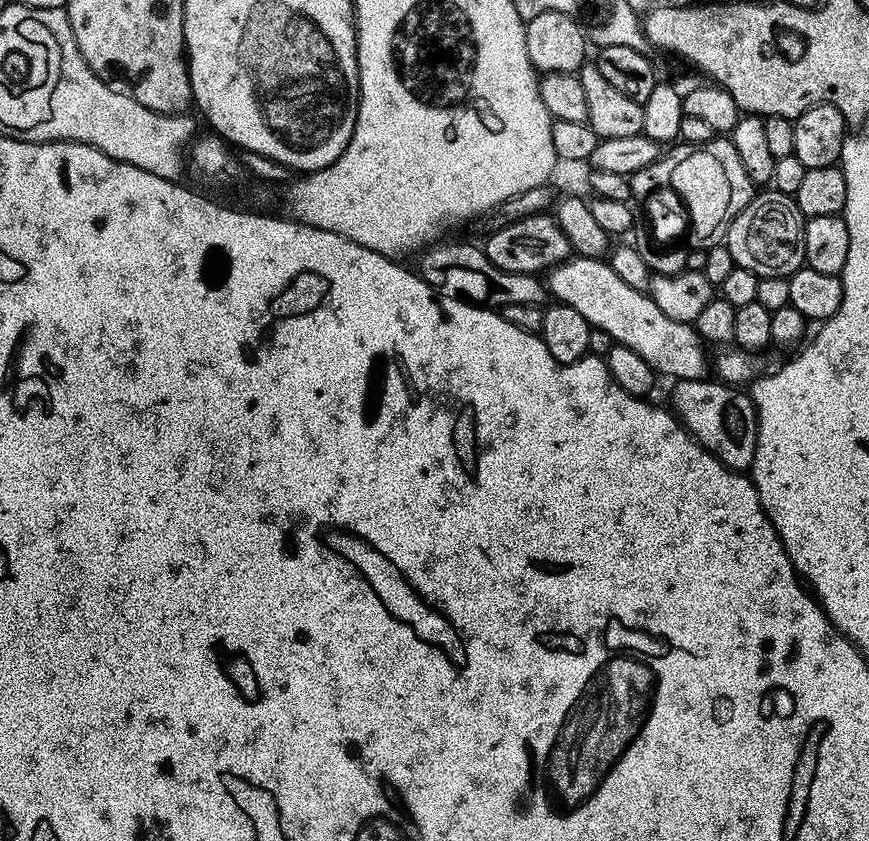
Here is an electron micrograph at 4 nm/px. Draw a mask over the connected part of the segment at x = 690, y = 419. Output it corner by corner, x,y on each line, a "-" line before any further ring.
712,378
676,380
673,385
671,411
687,428
693,440
701,444
707,452
718,457
733,472
747,473
751,469
752,459
756,453
756,407
752,404
751,395
747,391
737,390
735,387
717,382

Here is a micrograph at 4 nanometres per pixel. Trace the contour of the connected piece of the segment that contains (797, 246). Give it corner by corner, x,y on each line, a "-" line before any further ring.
760,190
752,197
752,201
734,218
734,222
728,227
726,243
730,254
734,258
737,268
750,270
761,278
765,276
783,276
785,278
792,275
799,268
805,267
804,262
804,225
806,218
798,210
793,197
782,194
775,190

